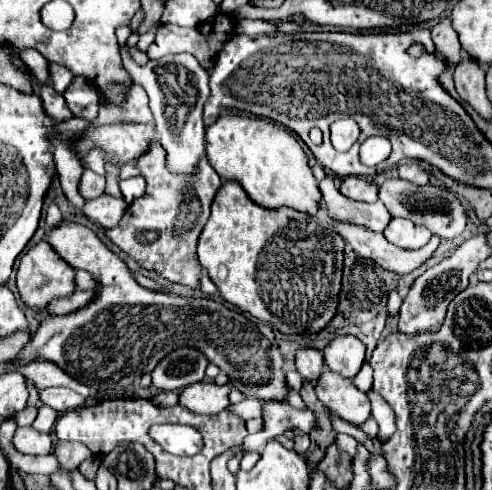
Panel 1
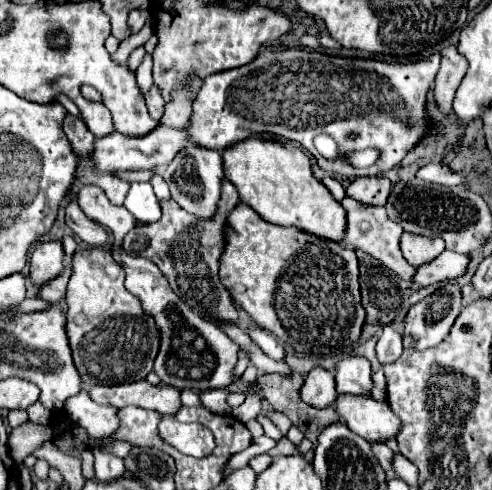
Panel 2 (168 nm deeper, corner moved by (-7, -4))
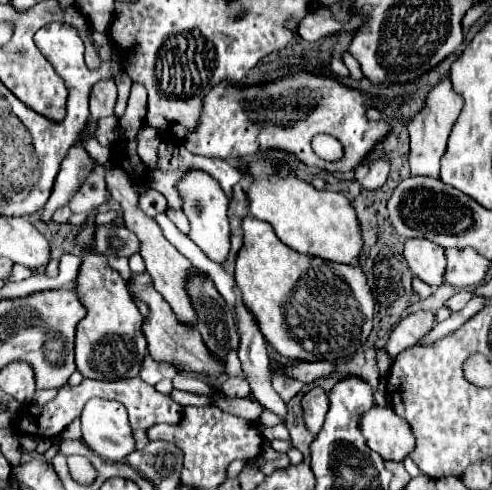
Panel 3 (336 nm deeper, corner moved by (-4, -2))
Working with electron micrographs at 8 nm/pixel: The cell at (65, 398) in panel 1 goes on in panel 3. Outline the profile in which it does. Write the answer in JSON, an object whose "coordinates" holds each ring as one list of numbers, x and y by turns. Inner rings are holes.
{"coordinates":[[93,398,81,412,83,440,105,460,125,460,135,450,127,410,121,402]]}

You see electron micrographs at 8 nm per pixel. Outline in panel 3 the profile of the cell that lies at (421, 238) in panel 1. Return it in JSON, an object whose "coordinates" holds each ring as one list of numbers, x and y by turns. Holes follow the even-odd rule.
{"coordinates":[[411,238,405,242,405,258,413,274,429,286,445,284,445,250,429,240]]}

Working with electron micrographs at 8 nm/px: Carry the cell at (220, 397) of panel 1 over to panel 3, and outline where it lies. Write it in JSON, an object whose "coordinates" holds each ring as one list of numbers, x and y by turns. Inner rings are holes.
{"coordinates":[[227,378,223,382,223,392,229,398,241,398,241,396,249,396,249,382,245,382,245,378]]}

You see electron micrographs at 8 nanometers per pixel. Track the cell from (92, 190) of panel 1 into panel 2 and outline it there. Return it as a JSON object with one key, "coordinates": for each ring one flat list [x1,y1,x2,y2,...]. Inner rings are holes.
{"coordinates":[[86,184,78,192,78,204,84,210,86,216,90,216,94,222,110,228,114,234,114,244,120,246,124,234,128,234,136,226,136,218,124,208,114,206,106,198,102,188,96,188,92,184]]}

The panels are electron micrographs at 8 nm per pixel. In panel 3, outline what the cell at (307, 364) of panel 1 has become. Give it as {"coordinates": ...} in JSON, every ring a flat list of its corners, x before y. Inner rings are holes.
{"coordinates":[[315,388,315,390,305,394,305,398,303,398,303,418,305,418,307,430,313,436,319,434,319,430,325,422,327,410,329,410,329,396,321,388]]}

